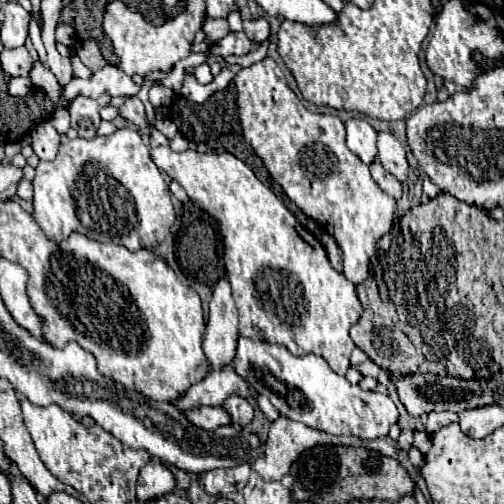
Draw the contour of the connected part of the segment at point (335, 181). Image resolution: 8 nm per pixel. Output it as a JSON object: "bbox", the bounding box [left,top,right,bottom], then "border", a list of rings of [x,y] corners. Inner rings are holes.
{"bbox":[234,56,396,284],"border":[[[270,56],[250,68],[242,68],[234,84],[246,142],[262,158],[270,176],[284,188],[288,198],[336,238],[344,254],[344,276],[360,284],[368,276],[376,242],[392,228],[396,200],[380,190],[368,166],[348,150],[344,122],[334,114],[326,118],[308,110],[290,90],[284,72]],[[306,152],[308,164],[302,164]]]}

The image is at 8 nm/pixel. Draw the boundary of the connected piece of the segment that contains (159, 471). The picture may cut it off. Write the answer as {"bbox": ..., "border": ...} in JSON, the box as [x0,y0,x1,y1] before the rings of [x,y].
{"bbox":[136,460,176,500],"border":[[[150,460],[138,476],[138,484],[136,484],[136,494],[138,500],[150,500],[150,498],[158,498],[164,496],[166,492],[172,492],[176,486],[176,476],[174,472],[160,460]]]}

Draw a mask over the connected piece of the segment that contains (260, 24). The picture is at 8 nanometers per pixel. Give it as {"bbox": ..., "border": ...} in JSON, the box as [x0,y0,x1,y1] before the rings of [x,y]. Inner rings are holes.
{"bbox":[244,16,270,44],"border":[[[262,16],[260,18],[250,18],[250,20],[244,20],[244,32],[252,42],[260,44],[270,36],[270,24]]]}

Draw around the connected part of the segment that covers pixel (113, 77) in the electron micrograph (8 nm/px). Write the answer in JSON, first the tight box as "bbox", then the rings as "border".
{"bbox":[64,66,142,100],"border":[[[104,66],[102,70],[94,72],[90,78],[72,78],[68,86],[64,86],[64,96],[68,100],[76,96],[86,96],[86,98],[98,98],[100,94],[108,96],[136,96],[142,86],[134,84],[130,76],[126,76],[120,68],[116,66]]]}

